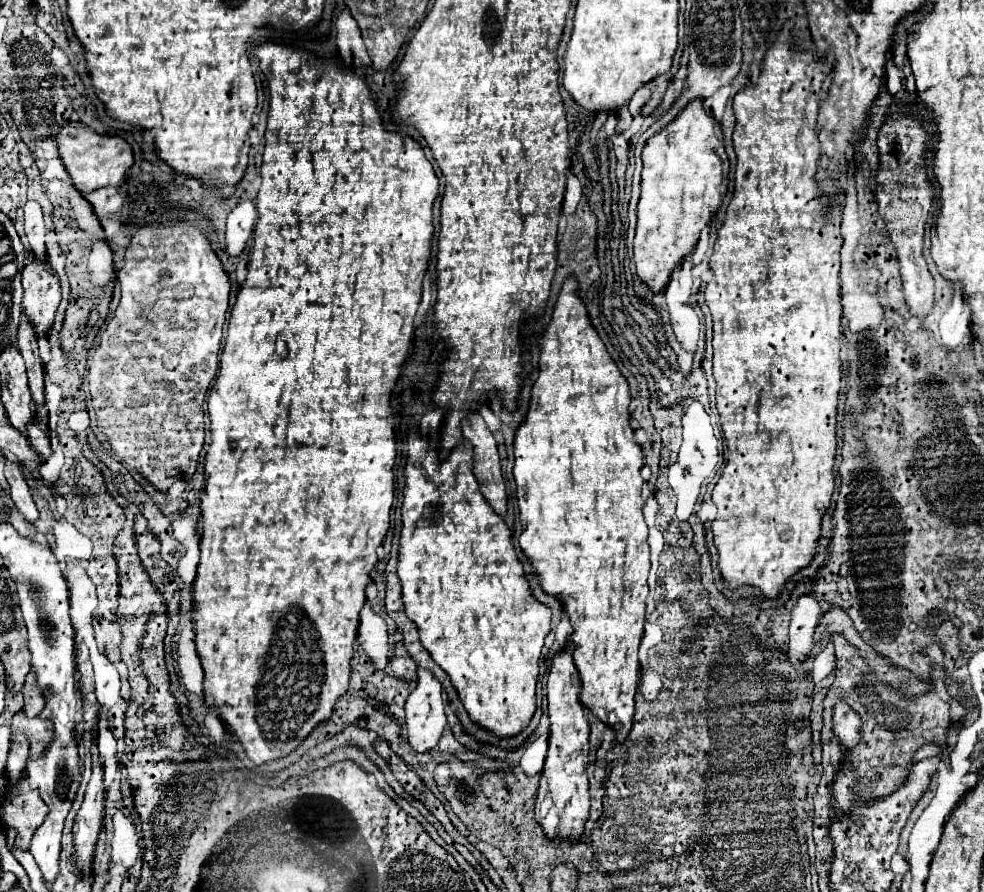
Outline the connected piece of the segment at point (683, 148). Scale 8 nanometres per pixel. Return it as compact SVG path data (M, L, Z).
M701 100L691 102L665 130L653 136L641 158L643 174L633 258L639 280L659 294L721 208L729 188L729 160L723 148L721 124L705 112Z

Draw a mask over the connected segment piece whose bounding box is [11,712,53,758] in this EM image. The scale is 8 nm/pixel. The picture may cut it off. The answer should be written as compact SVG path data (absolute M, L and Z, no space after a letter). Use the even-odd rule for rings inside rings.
M17 712L13 716L13 724L11 730L23 730L29 736L29 744L31 744L31 758L37 758L45 752L53 730L49 726L49 720L41 720L41 718L27 718L23 712Z

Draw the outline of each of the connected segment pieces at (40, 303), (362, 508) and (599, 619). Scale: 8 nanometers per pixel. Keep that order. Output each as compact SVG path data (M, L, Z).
M33 258L21 272L23 276L23 314L33 324L37 336L47 336L53 328L55 310L61 302L59 278L49 272L49 264Z
M263 44L257 48L257 58L259 58L260 68L265 78L267 78L269 90L271 90L271 108L269 108L269 122L267 122L267 132L265 132L265 152L263 152L263 164L261 164L261 190L257 194L257 226L255 226L255 244L251 250L251 258L249 258L249 272L247 272L247 280L239 290L239 298L231 310L231 318L229 318L229 328L227 328L227 338L225 338L225 348L223 348L223 356L221 356L221 366L219 366L219 376L209 392L209 400L207 400L207 410L209 410L209 426L211 426L211 446L209 452L205 456L205 494L199 496L199 508L201 508L201 524L203 524L203 536L199 542L199 550L201 550L201 562L197 568L197 580L193 584L193 600L195 600L195 616L193 616L193 624L195 624L195 646L197 646L197 654L201 658L201 666L205 670L205 678L203 678L203 694L207 698L211 698L211 706L217 710L219 718L231 728L231 732L237 736L237 740L241 742L241 746L245 748L247 758L255 764L267 764L279 758L289 756L295 748L299 748L299 744L323 722L327 722L333 714L335 702L347 692L349 688L349 676L351 676L351 656L353 656L353 644L357 638L357 626L359 626L359 612L365 606L365 588L371 582L371 570L377 564L377 548L381 546L383 538L387 536L389 530L389 514L391 514L391 506L395 500L395 486L393 486L393 464L395 464L395 420L393 420L393 412L391 412L391 392L399 380L403 362L409 356L411 350L411 340L413 340L413 318L417 314L419 302L421 302L421 288L423 288L423 278L429 266L429 258L431 258L431 238L433 238L433 218L431 218L431 208L433 202L439 194L439 182L437 176L433 172L433 166L429 164L429 160L423 154L423 148L409 136L397 136L393 132L387 132L381 124L379 112L377 112L377 104L371 98L371 90L367 86L367 82L363 78L359 78L355 74L355 70L351 68L343 68L341 64L331 64L331 62L319 62L315 60L311 54L303 52L303 50L295 50L295 48L287 48L287 46L279 46L279 44Z
M573 278L565 280L563 290L557 298L555 310L553 310L553 318L551 324L547 326L547 330L541 334L539 338L539 346L541 346L541 356L539 356L539 378L531 390L531 404L529 404L529 412L525 422L519 426L517 434L515 434L515 468L513 468L513 476L515 476L515 484L517 484L517 500L519 500L519 518L523 524L523 534L519 536L519 546L525 552L525 556L531 560L533 564L533 572L539 576L539 584L541 590L549 596L555 596L563 608L567 610L569 622L573 626L573 634L571 634L571 644L573 644L573 660L575 666L579 670L581 676L581 696L579 700L583 702L585 708L589 708L603 724L611 726L615 730L615 738L617 742L623 742L633 726L633 712L635 712L635 694L637 694L637 686L639 686L639 676L641 676L641 666L637 660L637 650L641 644L641 636L643 636L643 622L645 622L645 598L649 594L647 588L647 576L649 576L649 544L647 544L647 524L643 518L643 496L641 496L641 488L643 488L643 478L639 474L641 466L643 466L643 454L639 444L635 442L635 432L629 426L629 402L631 402L631 394L629 394L629 386L627 380L621 376L621 372L617 370L615 362L611 360L611 356L607 354L601 338L597 336L595 328L589 322L585 304L579 300L577 296L577 282Z

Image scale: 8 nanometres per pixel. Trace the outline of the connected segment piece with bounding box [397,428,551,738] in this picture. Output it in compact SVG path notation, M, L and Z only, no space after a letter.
M411 428L407 444L409 444L409 462L407 462L407 468L405 468L407 484L405 484L405 502L403 502L403 508L401 508L403 528L401 528L401 540L399 540L399 570L397 570L397 574L401 578L401 586L403 586L405 612L407 612L409 620L415 622L423 648L431 654L431 658L451 678L451 684L457 690L459 700L463 702L471 722L475 722L477 726L493 732L497 738L513 738L523 728L529 726L529 722L531 722L531 718L537 710L535 686L537 686L537 678L539 678L539 656L541 656L541 648L545 644L545 636L549 634L551 610L533 598L533 594L529 590L529 584L525 580L525 574L523 574L523 564L517 560L515 548L511 544L511 530L501 520L501 516L497 516L491 510L491 506L487 504L487 500L479 492L479 484L473 476L473 448L471 448L471 444L465 440L463 446L453 448L443 462L439 462L437 452L431 450L431 442L425 436L421 436L417 428Z

